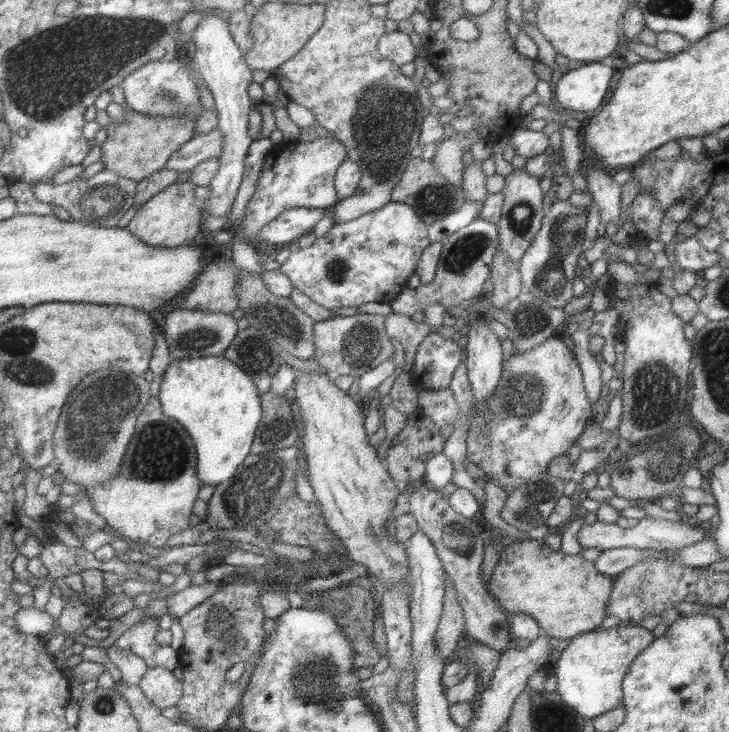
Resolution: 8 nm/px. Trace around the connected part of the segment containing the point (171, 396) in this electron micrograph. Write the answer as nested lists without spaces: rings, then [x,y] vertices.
[[[225,356],[183,358],[183,360],[171,362],[167,366],[159,398],[162,401],[164,414],[181,422],[181,425],[193,434],[192,438],[198,451],[198,472],[201,482],[217,486],[221,482],[229,480],[251,456],[255,436],[257,436],[255,432],[264,418],[262,396],[253,378],[244,372],[241,366]]]

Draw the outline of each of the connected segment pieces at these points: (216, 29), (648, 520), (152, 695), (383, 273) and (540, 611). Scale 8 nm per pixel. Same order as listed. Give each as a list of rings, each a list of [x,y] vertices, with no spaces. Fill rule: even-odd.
[[[212,9],[206,10],[209,11],[209,14],[200,19],[200,22],[193,31],[191,38],[196,46],[195,55],[193,57],[194,66],[198,69],[198,72],[204,79],[205,84],[213,94],[214,104],[216,105],[218,112],[217,127],[221,128],[221,132],[225,134],[225,147],[223,147],[223,153],[221,153],[220,169],[217,171],[217,175],[212,179],[209,187],[211,190],[211,199],[209,199],[209,203],[207,203],[205,210],[206,215],[217,217],[227,216],[227,214],[232,212],[235,198],[237,198],[237,194],[239,194],[239,190],[243,185],[245,179],[245,160],[247,160],[250,146],[255,141],[253,140],[253,137],[249,135],[249,122],[250,114],[253,112],[256,103],[249,94],[249,86],[251,86],[251,82],[253,82],[252,67],[249,66],[242,49],[233,39],[232,28],[229,24],[230,19],[220,18],[219,16],[212,14],[211,10]]]
[[[645,517],[637,522],[633,528],[619,528],[617,524],[605,524],[603,522],[593,522],[593,524],[582,525],[577,532],[577,542],[583,548],[596,548],[599,551],[621,548],[621,547],[635,547],[638,549],[671,549],[677,550],[687,545],[693,544],[705,537],[712,537],[712,530],[703,532],[702,529],[695,525],[691,526],[685,521],[670,522],[660,518]]]
[[[164,667],[150,668],[139,682],[145,695],[161,708],[177,705],[183,696],[184,681],[179,680],[171,670]]]
[[[389,201],[377,211],[364,214],[349,222],[334,223],[325,235],[317,237],[312,245],[294,250],[280,269],[292,280],[295,289],[308,294],[315,302],[327,308],[363,306],[367,302],[390,303],[405,286],[407,276],[417,266],[419,256],[428,248],[428,223],[425,223],[416,210],[402,202]]]
[[[517,539],[508,540],[498,552],[497,563],[489,576],[486,588],[509,615],[523,613],[537,621],[541,632],[553,638],[563,640],[576,637],[579,633],[593,631],[605,617],[605,606],[613,586],[612,577],[595,570],[593,561],[586,560],[580,554],[563,554],[561,550],[553,550],[543,540]]]

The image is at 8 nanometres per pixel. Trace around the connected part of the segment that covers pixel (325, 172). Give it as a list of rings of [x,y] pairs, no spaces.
[[[334,136],[319,138],[313,142],[286,143],[282,141],[269,153],[253,198],[249,200],[245,220],[239,226],[231,226],[236,233],[243,231],[247,239],[261,244],[261,229],[277,220],[287,209],[307,207],[324,209],[334,207],[340,201],[336,190],[336,172],[349,158],[348,147]]]

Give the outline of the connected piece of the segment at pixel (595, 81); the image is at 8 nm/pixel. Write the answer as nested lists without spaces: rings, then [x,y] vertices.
[[[599,62],[583,64],[577,70],[564,72],[555,84],[555,100],[566,109],[579,111],[582,116],[583,112],[587,112],[587,110],[591,110],[594,113],[599,109],[599,104],[601,104],[607,88],[609,88],[612,73],[609,66],[603,66]]]

